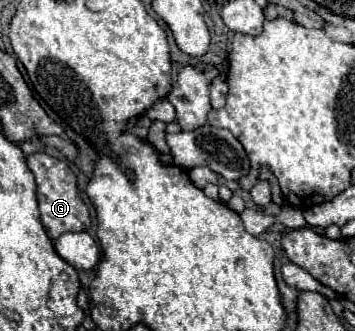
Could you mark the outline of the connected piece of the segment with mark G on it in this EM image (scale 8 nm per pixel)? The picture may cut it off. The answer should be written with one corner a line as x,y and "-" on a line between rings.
36,152
32,156
26,158
26,164
30,168
30,172
36,178
38,184
38,204
40,204
40,220
46,228
46,234
56,240
58,236
66,234
66,232
82,232
88,230
92,220
90,220
90,212
88,206
84,204
84,200
78,194
78,184
76,184
76,174
70,170
70,166
66,162
60,162
58,158
52,158
44,152

